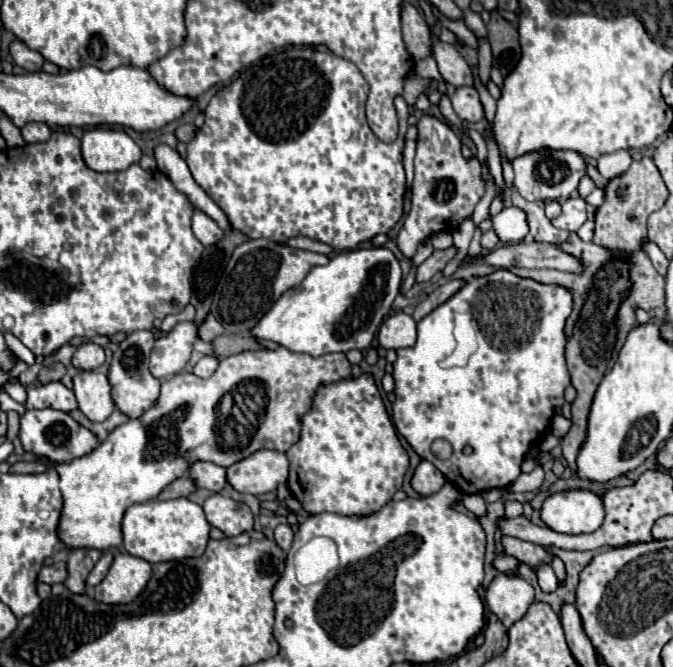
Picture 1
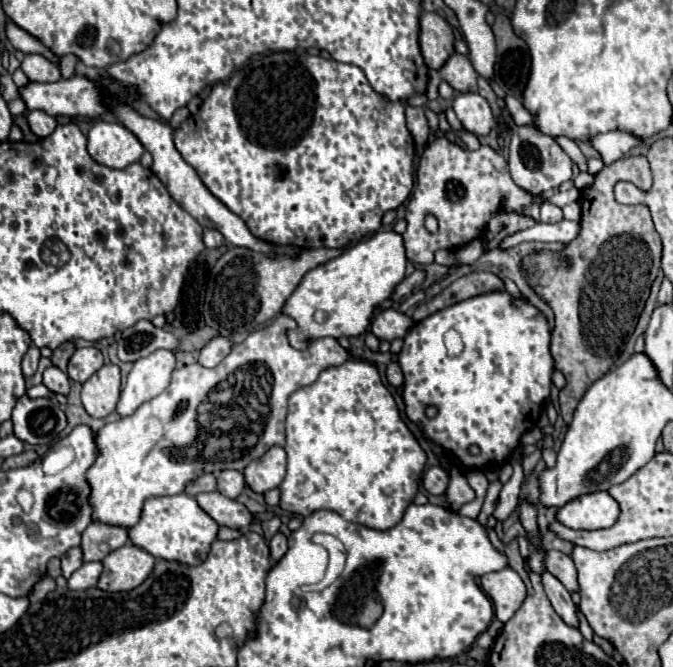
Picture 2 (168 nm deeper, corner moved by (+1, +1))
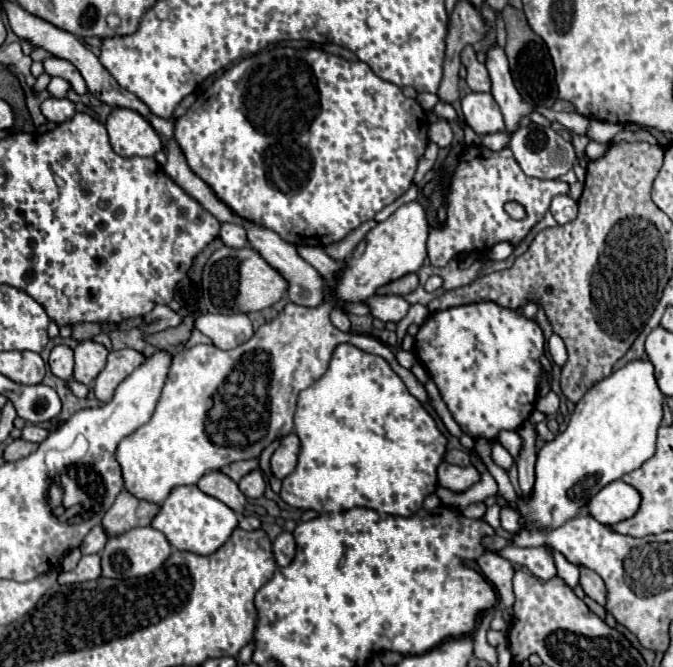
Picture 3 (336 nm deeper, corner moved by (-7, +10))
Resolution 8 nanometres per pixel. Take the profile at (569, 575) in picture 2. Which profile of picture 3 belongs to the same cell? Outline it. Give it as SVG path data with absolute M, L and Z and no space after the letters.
M579 567L579 573L579 585L587 593L587 597L595 599L599 605L605 605L605 583L601 581L601 577L587 567Z

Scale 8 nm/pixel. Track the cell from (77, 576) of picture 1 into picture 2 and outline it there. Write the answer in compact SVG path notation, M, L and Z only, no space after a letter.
M93 522L83 532L81 548L83 560L103 560L109 552L129 544L129 530L125 526L109 526L105 522Z

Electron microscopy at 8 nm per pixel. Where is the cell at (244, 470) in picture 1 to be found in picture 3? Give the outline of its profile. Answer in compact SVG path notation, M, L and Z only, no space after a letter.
M295 433L285 435L275 453L271 455L271 473L277 479L285 479L297 465L297 453L299 453L297 435Z

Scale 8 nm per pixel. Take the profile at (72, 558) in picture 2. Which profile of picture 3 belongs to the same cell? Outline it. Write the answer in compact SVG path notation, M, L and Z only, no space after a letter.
M95 525L91 531L89 531L89 535L83 539L83 543L81 543L81 553L83 555L91 555L91 553L99 553L103 547L105 547L105 543L107 543L107 537L105 537L105 531L101 529L101 525Z

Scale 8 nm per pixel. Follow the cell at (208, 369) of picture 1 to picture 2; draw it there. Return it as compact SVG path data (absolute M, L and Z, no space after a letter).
M213 336L203 348L201 348L201 356L199 356L199 364L205 368L213 368L217 366L233 348L233 342L229 336Z

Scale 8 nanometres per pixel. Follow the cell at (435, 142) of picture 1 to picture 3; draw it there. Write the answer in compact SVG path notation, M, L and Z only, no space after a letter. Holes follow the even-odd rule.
M483 145L467 147L451 175L447 175L443 167L435 169L435 177L423 187L423 197L431 197L435 185L443 181L447 181L447 187L443 189L445 193L443 207L447 209L447 219L441 227L429 227L427 237L429 261L451 261L453 257L465 251L483 253L497 241L513 241L513 245L517 245L529 233L529 229L545 215L555 195L569 195L569 183L563 183L559 179L555 181L533 179L521 173L521 167L517 165L509 147L501 151L491 151L489 147ZM509 201L517 201L519 205L525 207L527 217L523 221L515 221L507 215L505 203Z

